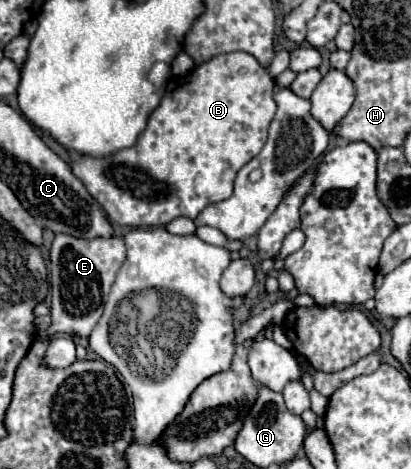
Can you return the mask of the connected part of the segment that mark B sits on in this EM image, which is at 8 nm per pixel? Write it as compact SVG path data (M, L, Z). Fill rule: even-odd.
M246 52L214 56L196 66L184 84L162 96L160 106L150 114L146 130L132 148L102 158L80 156L70 164L72 174L106 210L108 218L120 226L158 228L178 216L194 220L208 204L230 198L236 172L266 144L266 132L276 112L272 88L274 84L268 70L262 68L254 56Z

